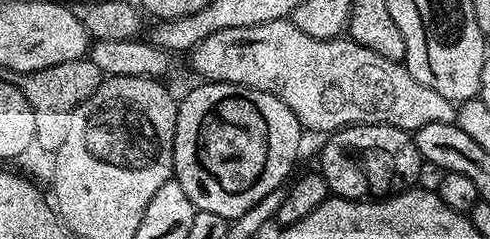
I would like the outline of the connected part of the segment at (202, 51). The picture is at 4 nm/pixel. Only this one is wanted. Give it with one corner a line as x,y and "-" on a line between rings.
290,19
269,21
268,23
260,23
252,27
232,27
224,31
216,31
212,35
208,35
208,39
204,39
199,45
195,45
193,49
189,50
188,57
190,57
191,63
194,64
195,71
202,76
199,78
203,82
217,83
227,81
229,85
243,85
249,89
276,95
276,99
283,101
294,112
296,119
302,124
303,130
310,131
310,129
315,129
316,132
322,133
321,135
329,135
335,129
345,129
348,125
391,125
397,129
413,131
420,127
428,127
428,123
448,123
453,125
456,121
455,102
444,99
444,95
440,95
440,91
432,91
432,87
424,87
424,83
420,83
406,70
405,64
388,59
353,39
335,39
333,41
312,39
312,35
304,35
304,31
300,31
300,27
296,27
293,20

